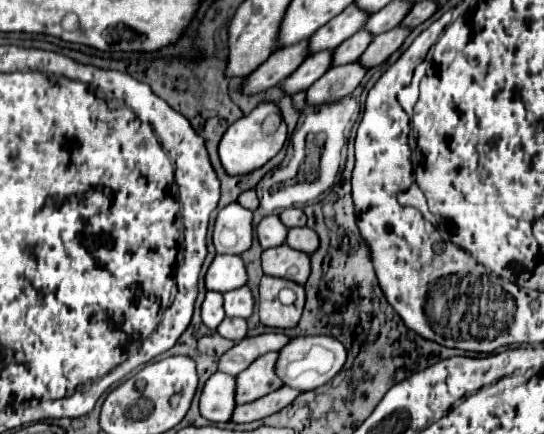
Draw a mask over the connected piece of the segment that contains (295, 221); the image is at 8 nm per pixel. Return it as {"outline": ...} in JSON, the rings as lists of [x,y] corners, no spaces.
{"outline":[[[286,209],[280,213],[280,221],[286,227],[304,227],[306,225],[306,215],[302,209]]]}

